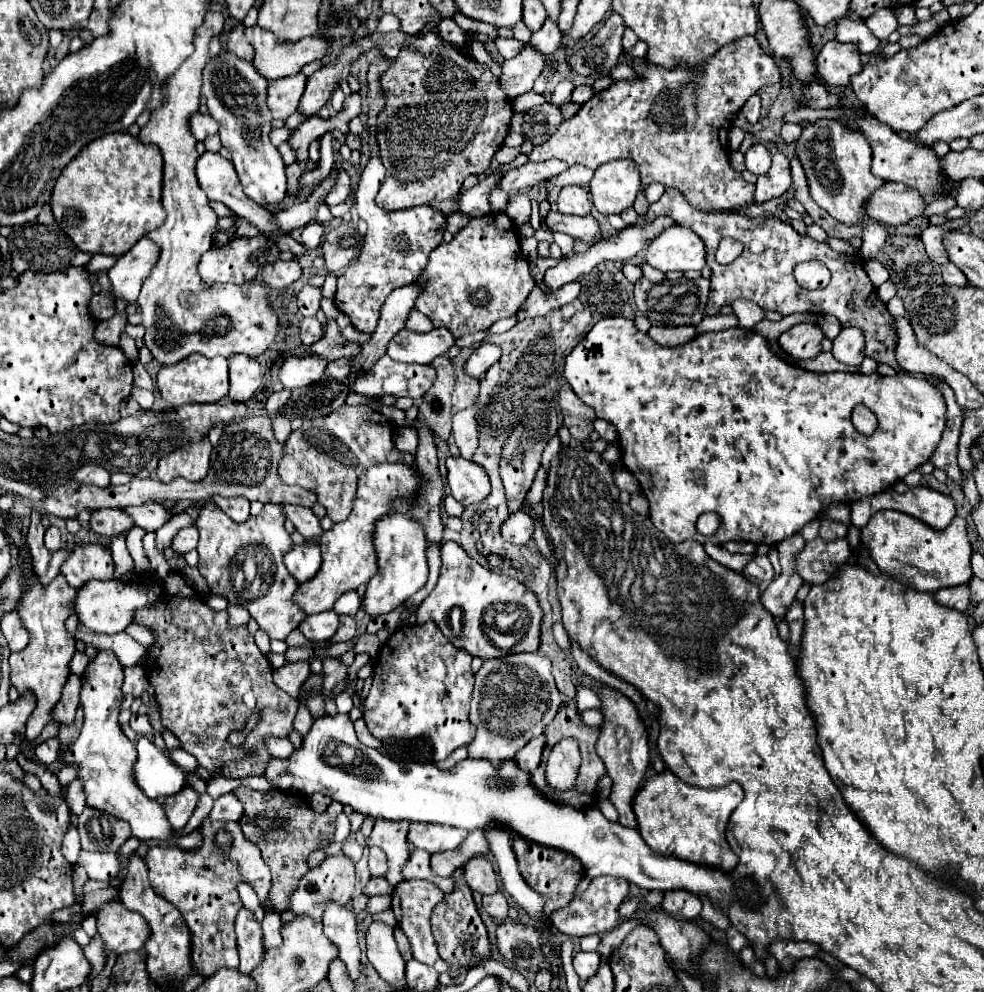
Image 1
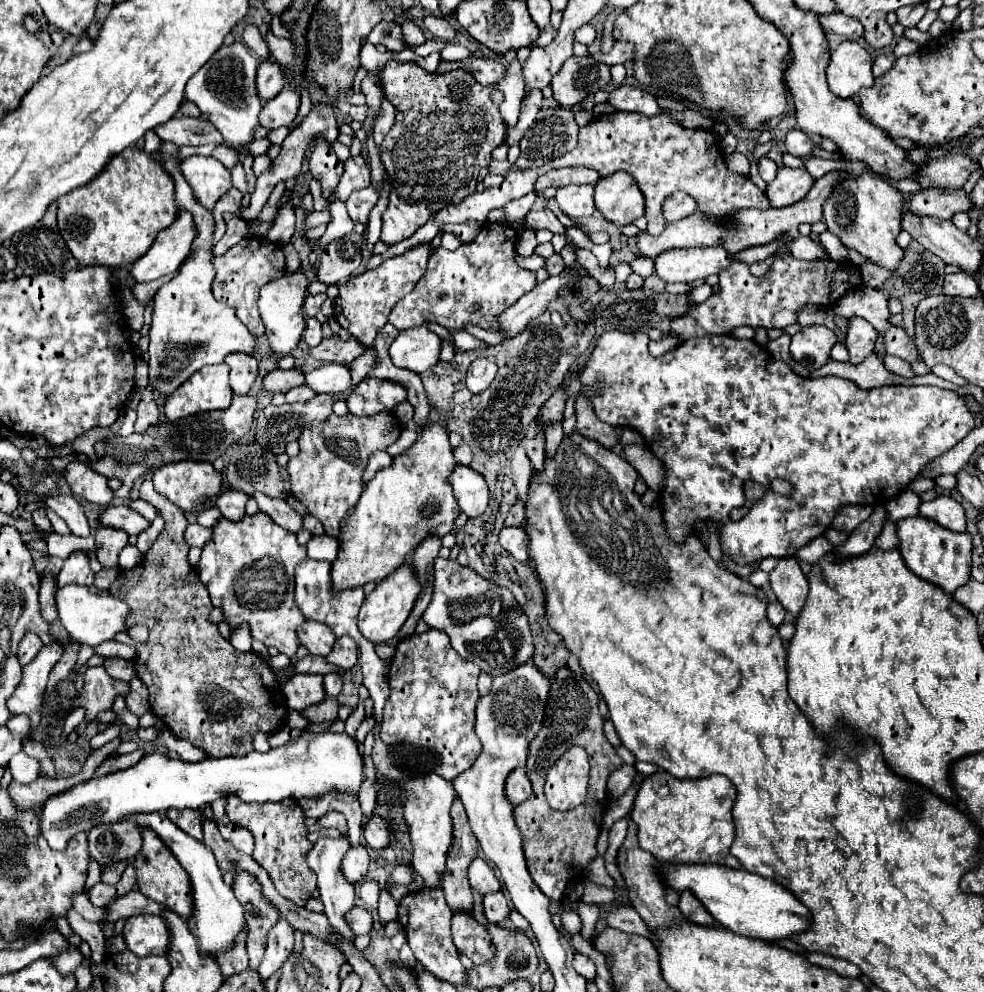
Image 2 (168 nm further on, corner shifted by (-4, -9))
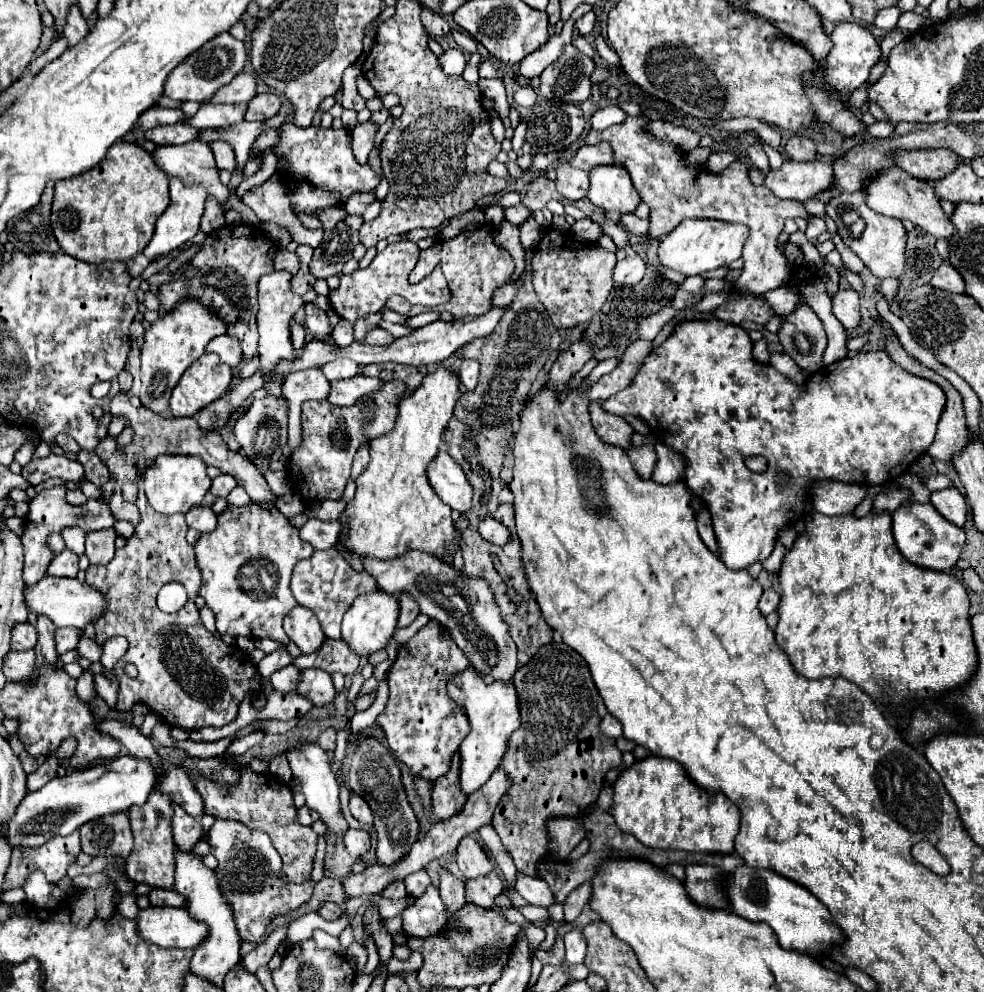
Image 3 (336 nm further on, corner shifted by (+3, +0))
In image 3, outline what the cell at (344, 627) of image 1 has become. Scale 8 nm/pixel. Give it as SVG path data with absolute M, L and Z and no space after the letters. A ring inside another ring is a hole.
M326 638L316 652L302 654L294 662L302 670L320 668L326 670L328 674L340 672L344 676L352 676L360 666L360 660L356 660L352 652L348 652L348 644L344 644L344 640L330 640L330 638Z

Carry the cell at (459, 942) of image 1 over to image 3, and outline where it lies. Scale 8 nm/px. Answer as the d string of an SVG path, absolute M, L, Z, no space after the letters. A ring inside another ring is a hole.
M460 754L452 756L450 770L434 780L432 788L432 812L436 820L446 820L452 812L458 812L464 806L466 792L460 786Z

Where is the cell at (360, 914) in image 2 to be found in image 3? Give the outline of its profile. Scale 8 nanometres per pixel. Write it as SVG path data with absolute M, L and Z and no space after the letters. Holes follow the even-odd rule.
M324 902L320 908L318 908L318 914L324 918L324 920L336 920L340 914L342 914L342 908L334 902Z

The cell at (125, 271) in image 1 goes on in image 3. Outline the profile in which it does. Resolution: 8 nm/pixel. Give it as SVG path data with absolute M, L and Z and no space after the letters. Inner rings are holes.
M170 178L170 206L158 218L156 232L150 244L144 248L144 256L148 260L154 260L156 256L168 254L174 248L188 242L190 238L194 238L200 232L200 216L204 212L204 202L206 202L206 188L202 184L184 184L180 178Z

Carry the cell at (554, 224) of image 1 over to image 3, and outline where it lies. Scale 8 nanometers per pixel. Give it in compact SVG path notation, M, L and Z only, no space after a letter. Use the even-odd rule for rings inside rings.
M518 204L518 206L512 206L512 208L504 208L504 218L510 222L510 224L522 224L526 222L528 218L532 216L532 212L528 212L524 208L524 204Z

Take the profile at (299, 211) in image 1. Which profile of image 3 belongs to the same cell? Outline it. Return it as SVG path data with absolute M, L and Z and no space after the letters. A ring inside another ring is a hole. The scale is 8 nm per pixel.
M372 120L356 124L352 128L352 150L354 150L356 160L360 160L362 164L364 164L364 160L368 160L368 154L374 146L376 132L378 132L378 126Z

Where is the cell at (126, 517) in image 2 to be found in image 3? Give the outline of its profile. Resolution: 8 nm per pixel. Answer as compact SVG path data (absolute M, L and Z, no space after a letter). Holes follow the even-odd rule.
M64 486L42 490L30 502L30 512L28 512L28 518L24 522L24 534L22 534L24 582L26 584L36 584L36 580L40 580L40 576L46 574L46 568L52 562L52 550L48 548L48 536L52 532L62 532L64 528L72 528L72 526L78 526L84 532L104 530L104 528L112 528L114 526L114 518L112 518L112 512L110 512L108 504L104 504L102 500L88 500L82 506L72 506L62 496L62 490L64 490Z

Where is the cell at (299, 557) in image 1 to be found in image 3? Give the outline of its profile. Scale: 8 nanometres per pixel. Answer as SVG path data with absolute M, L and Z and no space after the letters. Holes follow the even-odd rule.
M328 548L322 552L314 552L308 560L300 560L296 564L294 574L292 574L292 594L300 606L310 608L320 624L322 630L328 638L338 638L340 636L340 622L346 610L352 606L352 602L368 592L376 592L378 584L368 572L356 572L354 568L348 566L344 556L336 548Z

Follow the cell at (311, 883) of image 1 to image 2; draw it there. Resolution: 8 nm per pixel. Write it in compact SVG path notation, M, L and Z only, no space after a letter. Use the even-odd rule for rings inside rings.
M365 847L349 849L341 861L341 875L351 883L357 885L365 879L369 867L369 851Z

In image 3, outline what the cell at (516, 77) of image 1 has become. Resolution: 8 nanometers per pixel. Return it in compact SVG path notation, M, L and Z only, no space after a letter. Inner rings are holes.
M474 52L466 64L466 70L464 70L464 80L468 82L478 82L478 64L480 64L480 54Z

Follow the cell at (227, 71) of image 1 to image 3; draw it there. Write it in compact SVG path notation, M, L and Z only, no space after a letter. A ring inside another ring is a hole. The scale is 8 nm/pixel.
M224 32L212 40L208 40L208 44L200 46L196 52L192 52L188 58L184 58L166 78L164 84L164 94L168 94L174 100L186 102L186 100L196 100L202 102L208 96L212 96L212 92L216 92L216 88L228 84L242 68L246 62L248 54L244 48L242 40L236 40L232 34Z

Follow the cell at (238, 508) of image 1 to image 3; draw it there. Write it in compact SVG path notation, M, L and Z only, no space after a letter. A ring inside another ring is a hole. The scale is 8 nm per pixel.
M220 474L212 480L212 486L210 486L210 494L214 494L216 498L226 498L228 492L236 486L236 480L228 474Z

